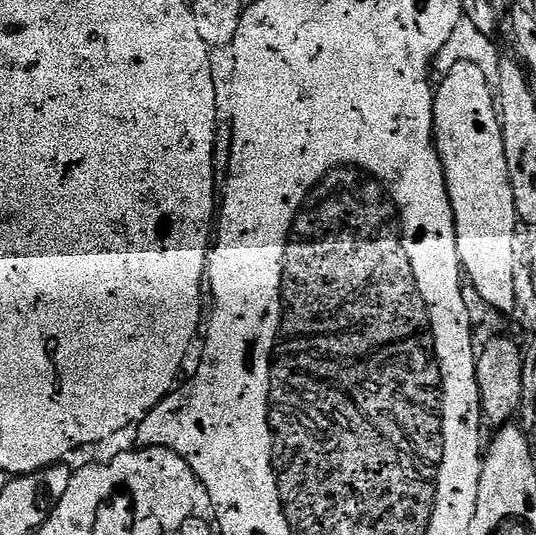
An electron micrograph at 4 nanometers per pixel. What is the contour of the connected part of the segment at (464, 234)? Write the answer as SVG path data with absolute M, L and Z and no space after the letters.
M457 62L443 73L441 86L433 94L433 144L441 156L447 191L455 215L457 250L461 268L468 284L479 291L488 308L512 314L515 307L514 284L511 279L511 241L519 233L519 220L504 155L504 135L501 134L501 119L495 100L495 89L484 78L482 71L471 62Z

